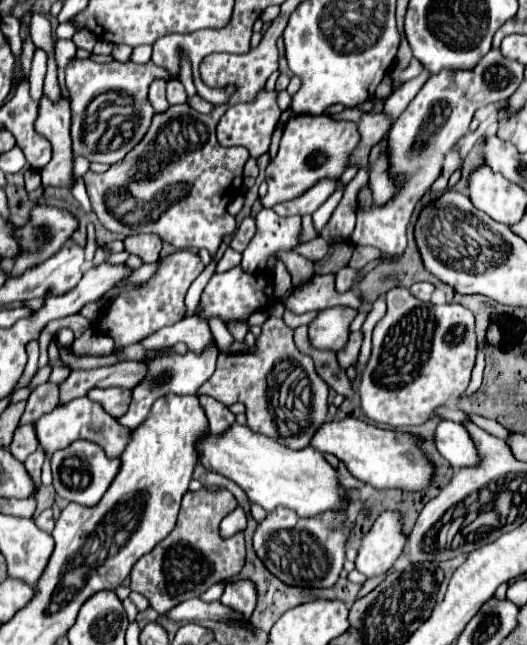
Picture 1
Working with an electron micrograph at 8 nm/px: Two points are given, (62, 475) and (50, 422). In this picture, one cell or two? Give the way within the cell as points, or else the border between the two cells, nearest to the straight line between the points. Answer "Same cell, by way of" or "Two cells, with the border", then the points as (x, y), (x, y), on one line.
Two cells, with the border (50, 457), (59, 449), (65, 449), (65, 447), (72, 445), (73, 441), (78, 440), (98, 443), (109, 457), (120, 457)

